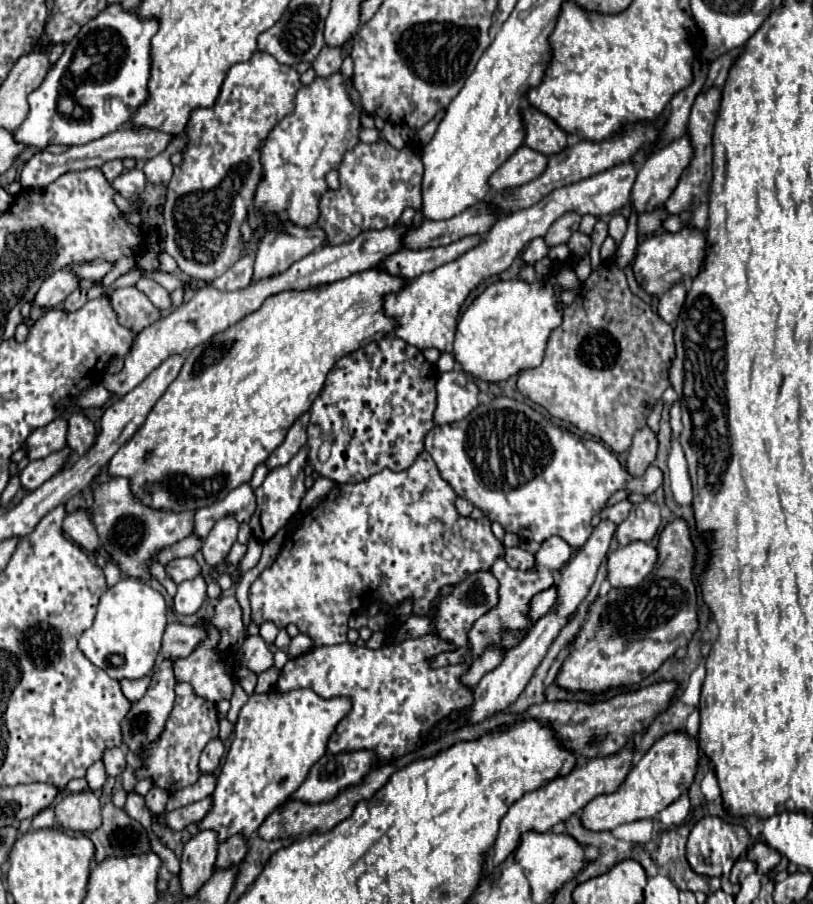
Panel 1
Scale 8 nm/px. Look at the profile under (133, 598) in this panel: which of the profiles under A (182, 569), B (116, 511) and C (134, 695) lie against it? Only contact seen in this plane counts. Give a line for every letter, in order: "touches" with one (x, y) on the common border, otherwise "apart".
A: apart
B: touches (135, 577)
C: touches (134, 679)

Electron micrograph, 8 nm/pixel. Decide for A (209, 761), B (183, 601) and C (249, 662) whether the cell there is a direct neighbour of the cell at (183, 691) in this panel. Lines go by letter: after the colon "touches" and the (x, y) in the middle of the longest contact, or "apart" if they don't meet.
A: touches (201, 753)
B: apart
C: apart

